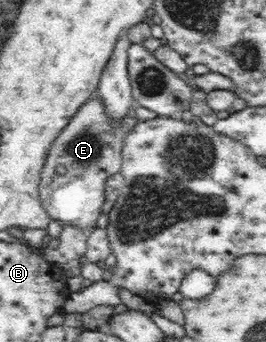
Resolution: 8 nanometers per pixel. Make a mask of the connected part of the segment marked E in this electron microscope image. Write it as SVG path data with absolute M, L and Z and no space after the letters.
M97 95L77 110L53 141L48 157L45 157L44 169L41 169L41 203L51 219L61 225L77 226L88 233L98 227L97 219L103 213L105 180L120 172L121 148L137 122L127 116L123 121L109 121L105 105Z

